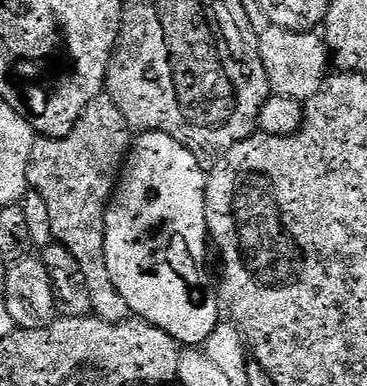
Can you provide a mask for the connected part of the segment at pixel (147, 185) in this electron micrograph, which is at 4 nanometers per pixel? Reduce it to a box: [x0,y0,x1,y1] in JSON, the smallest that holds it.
[104,133,220,347]

